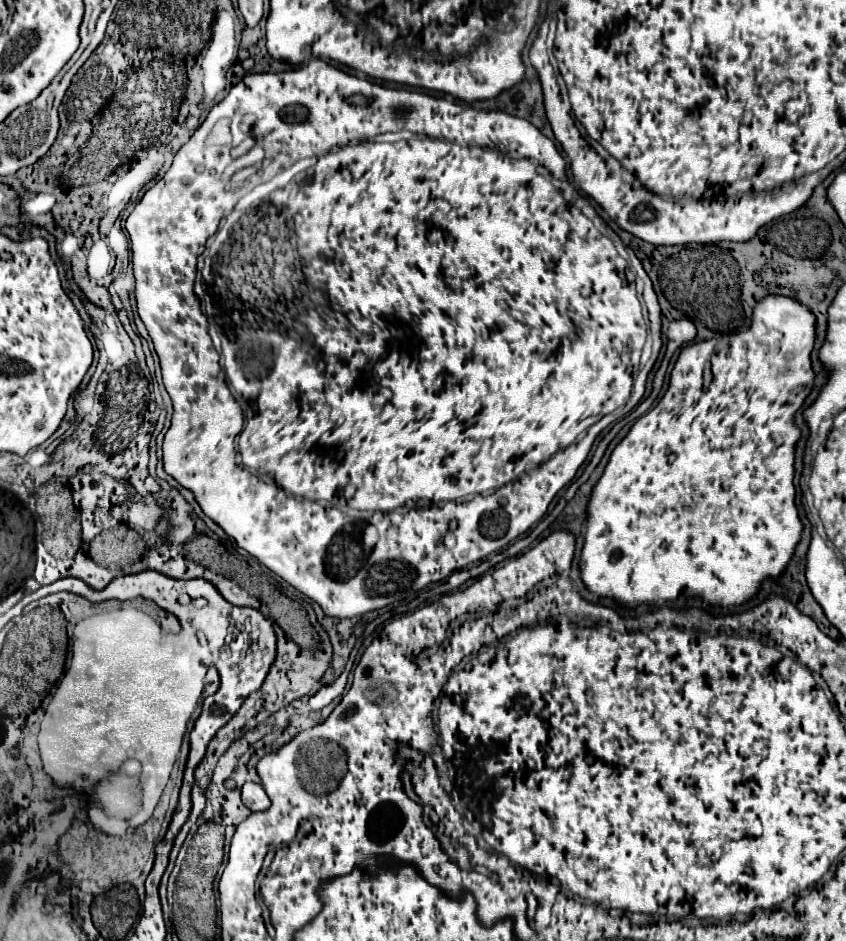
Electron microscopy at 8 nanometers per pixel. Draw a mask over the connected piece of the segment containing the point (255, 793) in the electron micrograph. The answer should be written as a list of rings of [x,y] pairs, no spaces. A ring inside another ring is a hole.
[[[248,781],[242,787],[242,803],[250,809],[250,811],[264,811],[270,807],[270,799],[264,791],[264,787],[260,783]]]

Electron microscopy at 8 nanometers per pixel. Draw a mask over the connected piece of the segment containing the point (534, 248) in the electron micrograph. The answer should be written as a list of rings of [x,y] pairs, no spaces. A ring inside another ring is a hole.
[[[312,59],[308,65],[286,73],[244,75],[230,89],[226,99],[212,107],[206,121],[178,149],[166,175],[144,193],[126,219],[134,257],[134,295],[138,315],[154,343],[164,387],[174,405],[170,429],[162,443],[164,471],[194,493],[202,511],[218,523],[226,535],[290,583],[296,591],[316,601],[328,617],[350,619],[382,609],[394,601],[406,599],[408,593],[416,593],[430,583],[444,581],[454,571],[510,545],[538,523],[546,515],[556,493],[574,481],[576,471],[586,461],[598,433],[624,417],[616,415],[616,409],[624,405],[630,413],[640,403],[646,391],[648,373],[662,349],[662,309],[650,277],[644,273],[640,261],[636,261],[634,267],[644,281],[642,301],[648,309],[648,321],[654,335],[652,357],[646,367],[640,369],[640,355],[648,337],[648,325],[636,293],[636,275],[620,257],[614,243],[594,227],[593,220],[572,205],[578,196],[583,195],[568,180],[566,159],[558,145],[542,135],[530,121],[504,111],[478,111],[450,99],[436,99],[408,89],[382,87],[348,75],[320,59]],[[406,131],[418,136],[418,139],[414,139],[413,135],[398,143],[376,143],[373,139],[379,134]],[[544,169],[552,175],[552,179],[560,181],[561,191],[548,177],[538,173]],[[563,183],[569,186],[569,191],[571,187],[574,189],[570,202],[562,197]],[[206,241],[210,243],[210,253],[206,257],[202,281],[212,299],[214,321],[220,327],[226,373],[220,367],[218,353],[214,351],[208,335],[208,323],[194,293],[196,259],[206,247]],[[370,527],[374,527],[380,535],[376,551],[374,537],[368,535]]]

